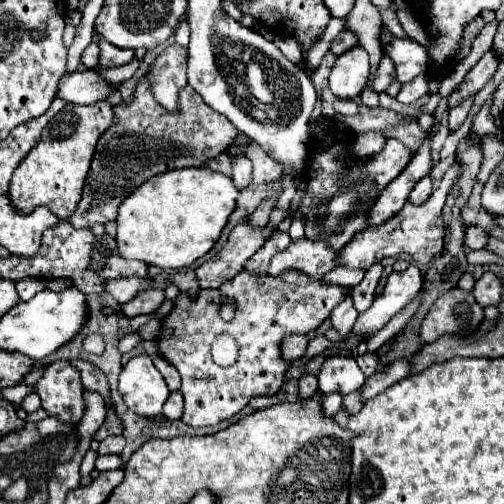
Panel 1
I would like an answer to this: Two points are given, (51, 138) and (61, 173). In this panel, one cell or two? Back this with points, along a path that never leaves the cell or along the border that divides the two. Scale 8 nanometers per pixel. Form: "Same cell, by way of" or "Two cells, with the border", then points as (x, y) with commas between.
Same cell, by way of (66, 172)

